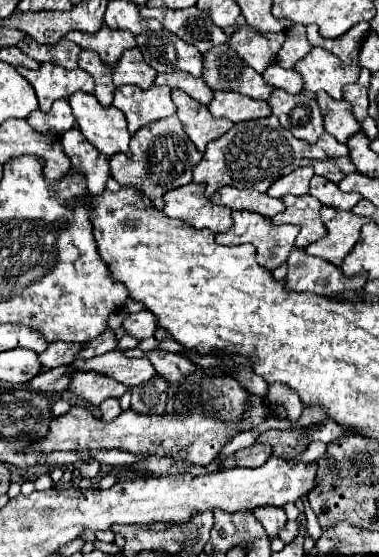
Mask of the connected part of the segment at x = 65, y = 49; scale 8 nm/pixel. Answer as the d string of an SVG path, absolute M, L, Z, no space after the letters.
M26 36L22 40L22 44L18 44L18 48L40 64L52 62L52 64L62 66L66 70L78 68L78 56L82 52L82 48L78 48L74 42L70 42L66 38L62 38L56 44L38 44L34 38Z

